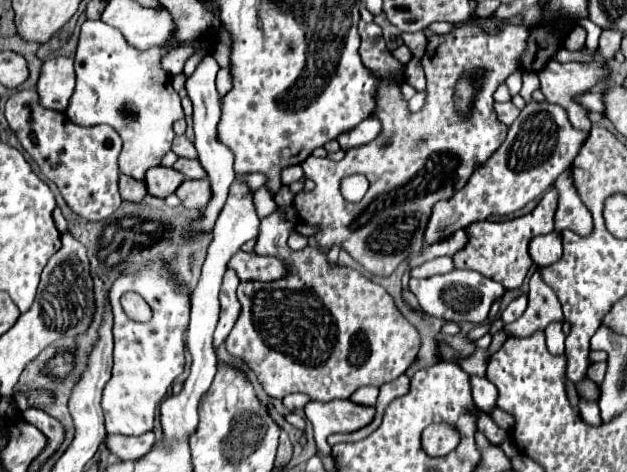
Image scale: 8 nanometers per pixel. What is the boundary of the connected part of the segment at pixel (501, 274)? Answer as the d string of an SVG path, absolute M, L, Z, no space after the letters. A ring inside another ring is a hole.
M549 188L545 196L541 198L541 202L537 204L537 208L527 216L507 220L507 222L487 222L487 220L473 222L473 226L467 226L467 232L469 232L467 246L453 256L455 268L457 270L477 270L483 276L503 284L507 290L519 288L527 270L533 264L527 252L529 238L539 236L539 234L549 234L553 230L555 210L557 210L557 190Z

